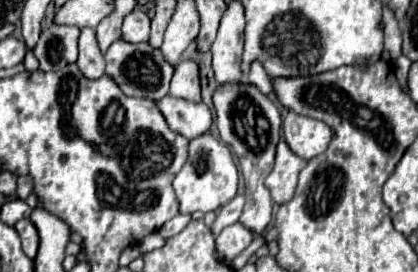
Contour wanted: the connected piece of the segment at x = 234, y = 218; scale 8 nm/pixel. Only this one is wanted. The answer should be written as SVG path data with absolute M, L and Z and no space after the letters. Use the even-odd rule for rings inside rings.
M236 196L236 198L230 200L228 204L224 204L224 206L220 208L220 214L216 216L216 220L214 220L214 224L212 224L212 232L214 232L214 234L220 234L226 226L238 222L238 218L240 218L240 214L242 214L242 208L244 208L244 202L246 202L244 196Z

